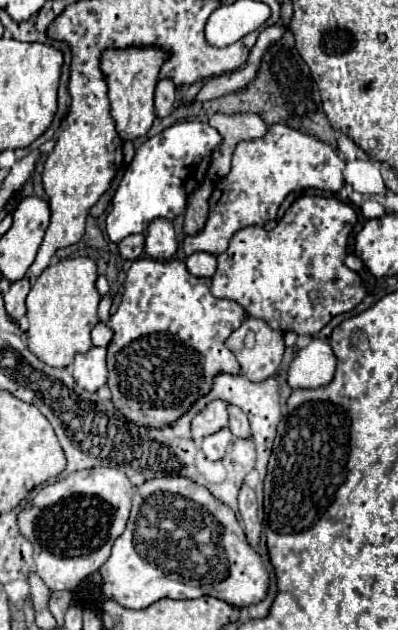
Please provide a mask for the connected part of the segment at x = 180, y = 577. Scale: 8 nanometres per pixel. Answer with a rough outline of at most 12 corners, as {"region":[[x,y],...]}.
{"region":[[184,477],[136,487],[102,565],[128,609],[240,609],[270,575],[234,511]]}

